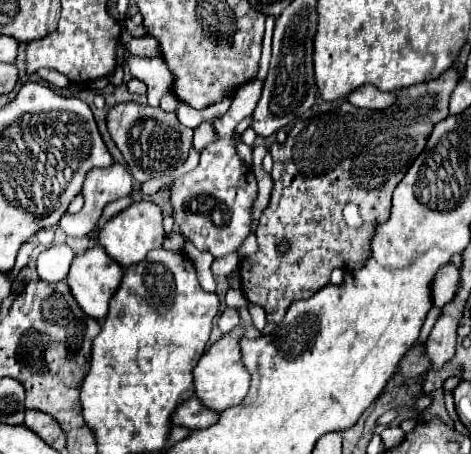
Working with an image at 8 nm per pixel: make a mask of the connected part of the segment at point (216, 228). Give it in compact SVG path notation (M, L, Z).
M255 80L251 86L245 86L245 90L239 90L239 94L235 94L227 114L215 120L213 128L217 132L217 140L201 152L199 166L189 174L177 178L171 190L175 224L195 248L207 250L215 258L223 258L223 254L235 252L249 234L251 206L257 198L257 182L253 170L241 158L237 158L233 146L233 128L255 110L261 92L263 88L259 88L259 82Z

